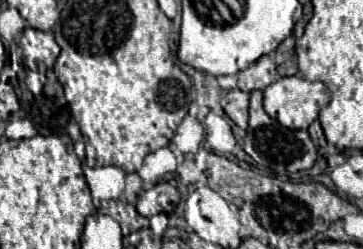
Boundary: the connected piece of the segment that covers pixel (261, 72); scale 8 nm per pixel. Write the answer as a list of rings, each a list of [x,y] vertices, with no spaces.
[[[263,55],[259,61],[255,61],[249,69],[241,71],[237,77],[239,77],[239,81],[237,81],[239,89],[251,93],[255,89],[263,91],[267,85],[271,85],[273,81],[277,81],[279,75],[277,75],[273,59],[269,55]]]

